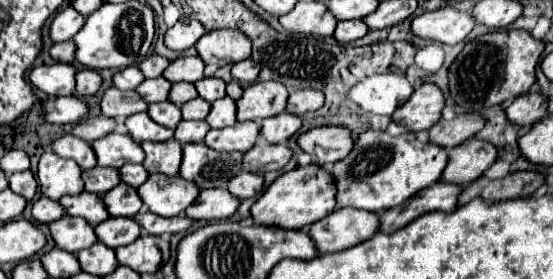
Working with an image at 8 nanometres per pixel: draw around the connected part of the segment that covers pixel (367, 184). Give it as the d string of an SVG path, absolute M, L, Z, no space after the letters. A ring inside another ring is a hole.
M369 129L361 135L357 135L353 151L345 159L339 159L331 169L335 187L337 187L337 207L339 209L341 207L355 207L355 209L371 211L371 213L381 213L381 211L387 211L391 207L397 207L397 205L405 203L407 199L411 199L417 191L437 183L437 179L441 177L441 173L447 165L447 159L449 157L447 157L445 149L435 147L429 141L425 141L425 143L417 141L415 133L405 133L405 135L391 137L385 131Z

